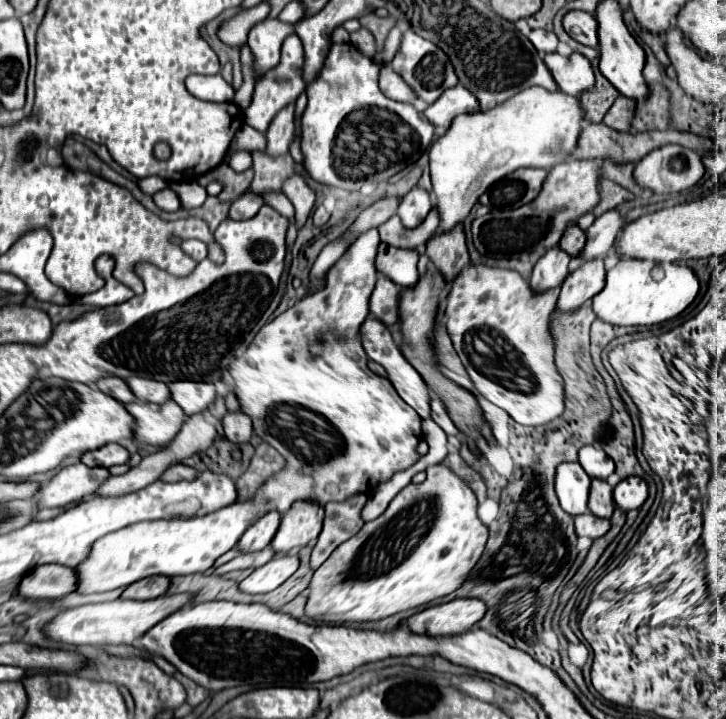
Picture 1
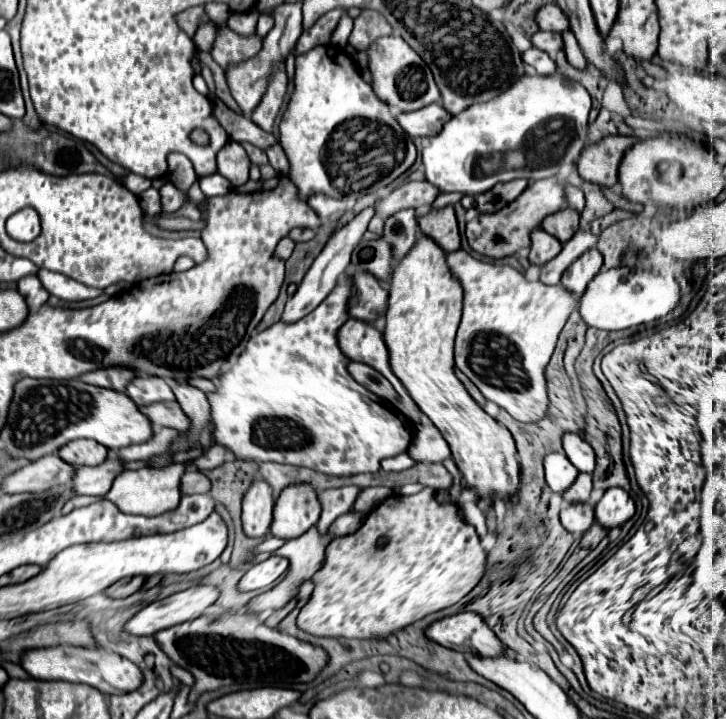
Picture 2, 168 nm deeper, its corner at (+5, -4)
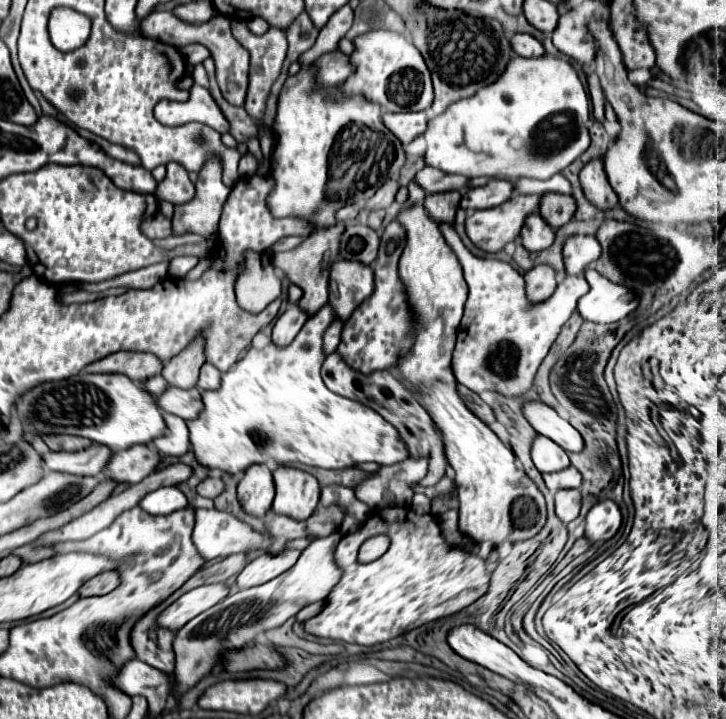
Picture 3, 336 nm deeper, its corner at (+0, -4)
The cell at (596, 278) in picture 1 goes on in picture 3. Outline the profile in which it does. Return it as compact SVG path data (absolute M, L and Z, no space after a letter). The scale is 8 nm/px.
M571 235L565 239L561 253L567 273L581 275L601 255L601 247L593 235Z

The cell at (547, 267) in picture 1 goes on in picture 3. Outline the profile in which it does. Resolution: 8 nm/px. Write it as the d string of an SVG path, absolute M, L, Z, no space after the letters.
M531 213L525 219L525 227L521 229L521 243L529 251L547 249L553 243L553 229L545 219L539 217L539 213Z

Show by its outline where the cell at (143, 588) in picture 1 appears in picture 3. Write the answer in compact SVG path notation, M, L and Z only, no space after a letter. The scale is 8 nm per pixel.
M105 571L105 573L101 573L101 575L95 575L95 577L87 579L87 581L79 587L77 595L81 595L81 597L105 595L105 593L113 591L117 585L119 585L117 573L115 573L115 571Z

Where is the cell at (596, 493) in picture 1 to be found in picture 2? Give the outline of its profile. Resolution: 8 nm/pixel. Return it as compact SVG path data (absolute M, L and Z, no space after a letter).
M580 473L576 483L572 485L572 489L568 489L568 493L564 493L562 497L568 503L588 503L590 501L590 493L592 493L592 475Z

